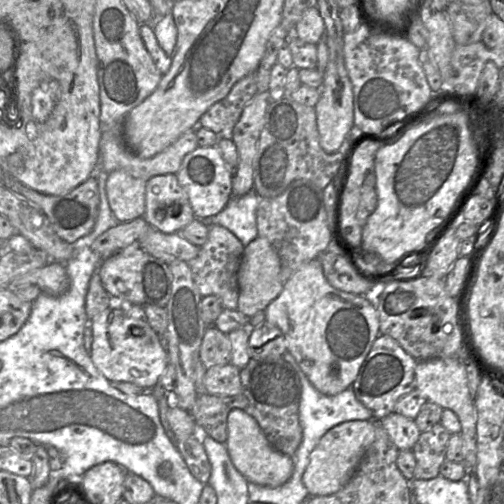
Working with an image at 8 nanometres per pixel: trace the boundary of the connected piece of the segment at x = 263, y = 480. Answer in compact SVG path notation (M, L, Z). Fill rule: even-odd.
M234 409L228 415L227 426L226 448L228 454L235 468L248 483L276 488L291 478L294 470L292 456L284 455L274 449L252 416L240 409Z

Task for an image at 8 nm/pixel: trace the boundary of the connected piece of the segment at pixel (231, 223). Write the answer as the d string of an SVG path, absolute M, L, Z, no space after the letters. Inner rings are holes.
M252 189L243 196L231 196L226 207L217 215L199 220L208 227L220 225L227 228L241 241L243 246L247 246L258 237L257 206L258 195Z

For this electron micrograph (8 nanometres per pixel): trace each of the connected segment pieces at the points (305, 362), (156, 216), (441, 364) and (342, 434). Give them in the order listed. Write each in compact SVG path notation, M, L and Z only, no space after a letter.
M317 258L294 272L264 314L267 324L281 330L287 352L314 388L330 396L352 386L375 339L380 335L376 308L361 295L332 287Z
M175 174L158 175L146 182L145 221L165 234L180 233L196 217Z
M456 358L418 361L415 367L415 388L427 401L433 402L443 409L450 409L457 415L461 424L460 434L463 440L463 464L466 470L473 468L477 454L477 419L464 365Z
M352 420L334 426L322 436L302 476L309 496L332 495L351 480L367 448L375 440L375 429L375 420Z

